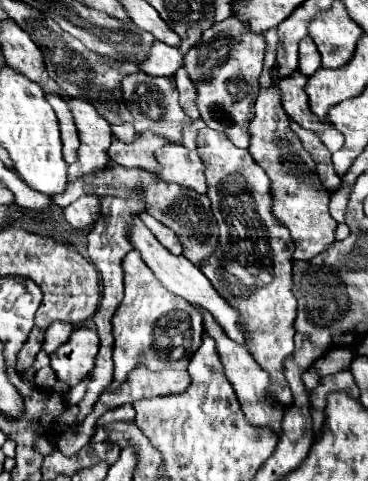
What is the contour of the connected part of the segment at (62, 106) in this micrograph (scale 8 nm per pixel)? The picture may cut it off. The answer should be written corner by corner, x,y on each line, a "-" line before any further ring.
49,93
47,99
49,99
49,103
55,109
57,119
59,119
61,141
63,141
63,159
71,165
71,163
75,163
77,149
79,149
79,135
77,135
77,129
75,129
75,121
71,117
71,109
67,107
67,103
59,95

